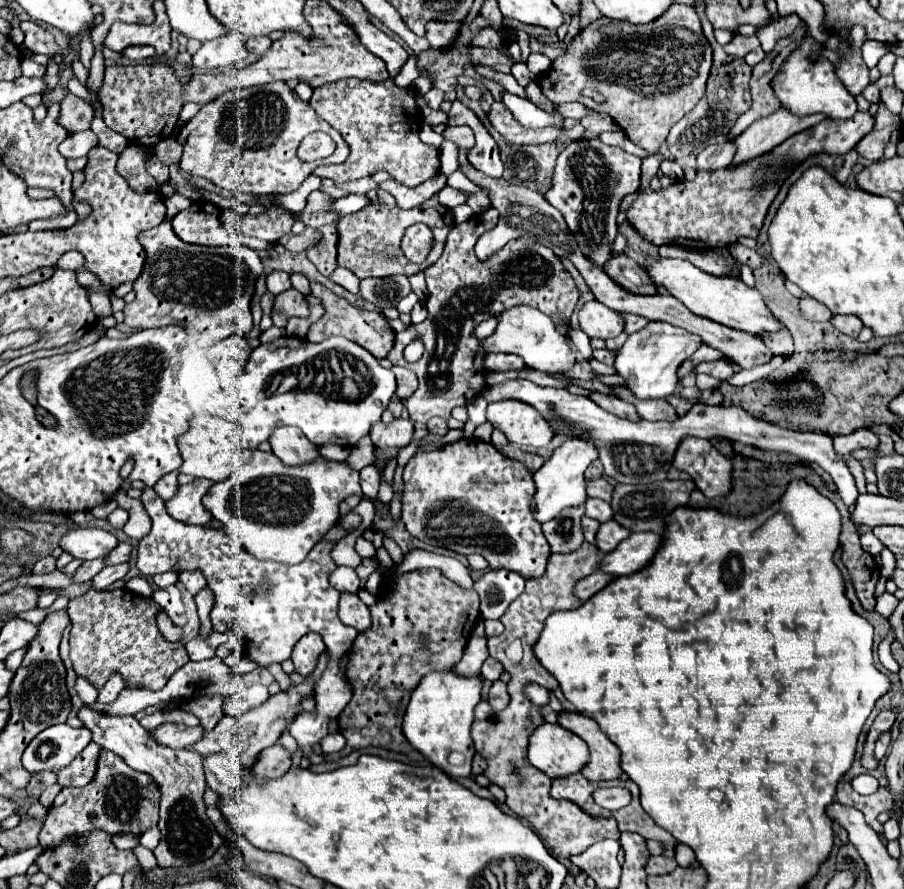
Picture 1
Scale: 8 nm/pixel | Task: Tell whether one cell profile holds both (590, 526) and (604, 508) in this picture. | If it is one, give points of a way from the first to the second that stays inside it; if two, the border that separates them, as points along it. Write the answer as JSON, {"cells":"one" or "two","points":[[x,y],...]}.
{"cells":"two","points":[[585,515],[587,515],[589,518],[594,518],[595,520],[598,520],[600,523]]}

